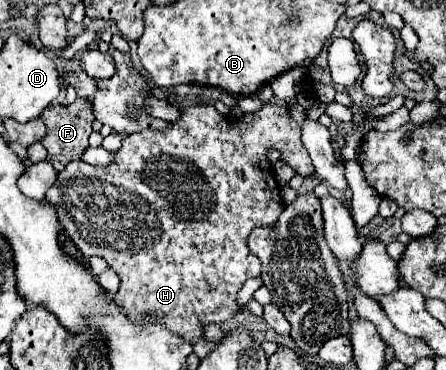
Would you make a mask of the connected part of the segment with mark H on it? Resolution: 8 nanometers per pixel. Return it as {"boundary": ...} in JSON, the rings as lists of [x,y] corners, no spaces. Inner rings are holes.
{"boundary":[[[264,104],[258,112],[254,114],[244,114],[240,120],[230,124],[230,118],[220,116],[216,112],[214,106],[190,106],[182,112],[182,116],[174,122],[174,126],[170,130],[158,132],[158,130],[144,130],[142,134],[130,134],[122,140],[120,150],[116,152],[114,162],[108,168],[98,168],[98,166],[90,166],[84,160],[74,160],[70,162],[62,172],[58,172],[58,178],[54,182],[54,186],[46,192],[46,202],[50,202],[56,208],[58,220],[62,224],[62,228],[68,232],[68,236],[72,238],[74,244],[80,246],[80,252],[90,258],[90,256],[100,256],[104,258],[110,268],[120,276],[120,290],[114,296],[114,302],[126,310],[126,316],[130,318],[130,322],[138,322],[138,324],[146,324],[146,322],[158,322],[164,328],[168,328],[172,334],[184,338],[190,344],[196,344],[198,340],[204,338],[204,326],[206,324],[222,324],[232,320],[238,312],[240,306],[236,302],[236,296],[242,288],[242,284],[248,278],[260,276],[260,260],[250,252],[246,238],[252,232],[252,228],[256,226],[264,226],[264,224],[274,224],[278,220],[278,216],[284,210],[282,204],[282,196],[278,190],[278,182],[274,178],[272,166],[266,158],[266,152],[270,148],[276,146],[278,142],[278,124],[296,124],[290,116],[288,116],[288,108],[280,106],[280,104]]]}

